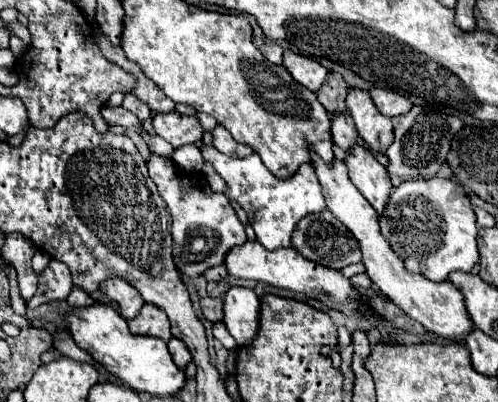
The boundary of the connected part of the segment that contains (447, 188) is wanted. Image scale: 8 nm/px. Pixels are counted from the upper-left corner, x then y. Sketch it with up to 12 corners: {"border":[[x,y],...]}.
{"border":[[449,179],[403,181],[379,217],[413,273],[479,261],[475,213]]}

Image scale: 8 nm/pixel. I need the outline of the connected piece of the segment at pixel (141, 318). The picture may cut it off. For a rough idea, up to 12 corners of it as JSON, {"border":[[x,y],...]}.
{"border":[[145,303],[129,321],[135,335],[171,339],[169,319],[155,305]]}

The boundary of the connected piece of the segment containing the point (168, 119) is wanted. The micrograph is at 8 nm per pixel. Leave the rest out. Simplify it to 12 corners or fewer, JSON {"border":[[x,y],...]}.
{"border":[[155,113],[153,129],[173,147],[195,143],[203,129],[197,117]]}

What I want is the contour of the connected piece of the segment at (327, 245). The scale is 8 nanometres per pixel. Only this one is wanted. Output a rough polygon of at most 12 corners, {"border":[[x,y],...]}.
{"border":[[327,209],[293,231],[305,259],[341,271],[361,261],[357,239]]}

